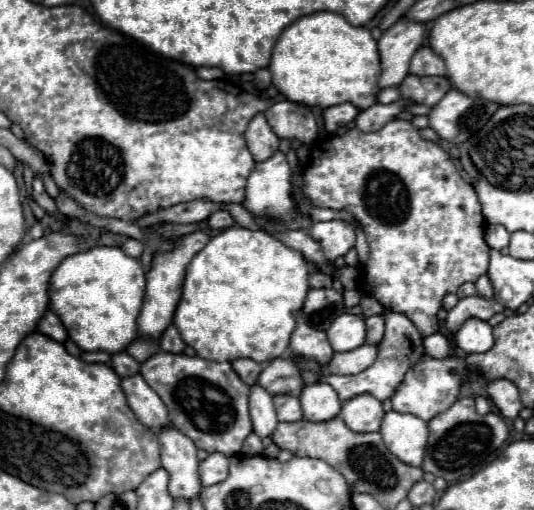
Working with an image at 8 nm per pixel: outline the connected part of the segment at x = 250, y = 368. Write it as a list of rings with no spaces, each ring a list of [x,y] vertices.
[[[243,358],[243,360],[235,360],[233,362],[233,370],[239,374],[239,378],[247,384],[247,386],[253,386],[257,382],[257,376],[261,374],[263,370],[263,364],[255,362],[255,360],[249,360],[249,358]]]

